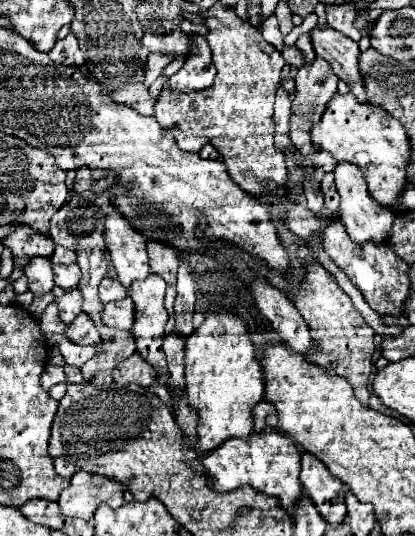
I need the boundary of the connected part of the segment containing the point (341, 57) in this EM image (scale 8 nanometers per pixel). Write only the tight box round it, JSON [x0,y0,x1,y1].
[310,28,368,104]

